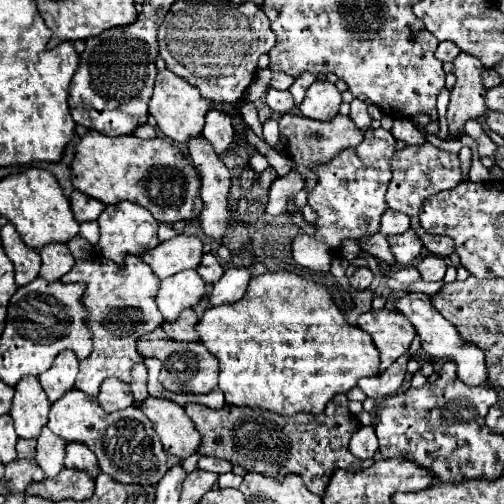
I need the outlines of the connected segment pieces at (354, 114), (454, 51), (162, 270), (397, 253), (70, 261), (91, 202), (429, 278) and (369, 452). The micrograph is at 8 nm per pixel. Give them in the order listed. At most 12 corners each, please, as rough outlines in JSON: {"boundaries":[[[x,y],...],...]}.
{"boundaries":[[[354,98],[350,120],[362,132],[370,128],[366,102]],[[440,42],[436,58],[452,62],[460,48],[456,44]],[[180,234],[140,258],[162,280],[196,268],[202,242]],[[412,230],[388,236],[396,262],[410,264],[422,250]],[[66,244],[40,250],[40,278],[60,280],[74,266]],[[78,190],[70,204],[74,218],[82,224],[96,220],[106,208],[100,200]],[[424,256],[418,272],[426,282],[444,278],[446,260]],[[362,426],[350,440],[350,452],[362,460],[378,452],[372,426]]]}

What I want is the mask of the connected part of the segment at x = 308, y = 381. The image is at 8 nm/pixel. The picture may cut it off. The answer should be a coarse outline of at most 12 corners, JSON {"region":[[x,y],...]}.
{"region":[[254,276],[196,332],[228,404],[318,414],[378,374],[324,284]]}

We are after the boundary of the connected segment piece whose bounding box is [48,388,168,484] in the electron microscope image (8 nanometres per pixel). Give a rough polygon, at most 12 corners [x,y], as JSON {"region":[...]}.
{"region":[[72,388],[48,428],[84,442],[122,484],[168,470],[152,422],[136,406],[106,414]]}

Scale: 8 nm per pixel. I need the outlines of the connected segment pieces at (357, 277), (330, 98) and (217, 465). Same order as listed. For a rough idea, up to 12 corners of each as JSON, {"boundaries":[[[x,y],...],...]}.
{"boundaries":[[[360,266],[350,278],[358,290],[370,286],[374,278],[368,266]],[[316,80],[300,104],[302,116],[330,120],[342,96],[328,80]],[[200,456],[198,468],[224,474],[232,470],[228,460]]]}

